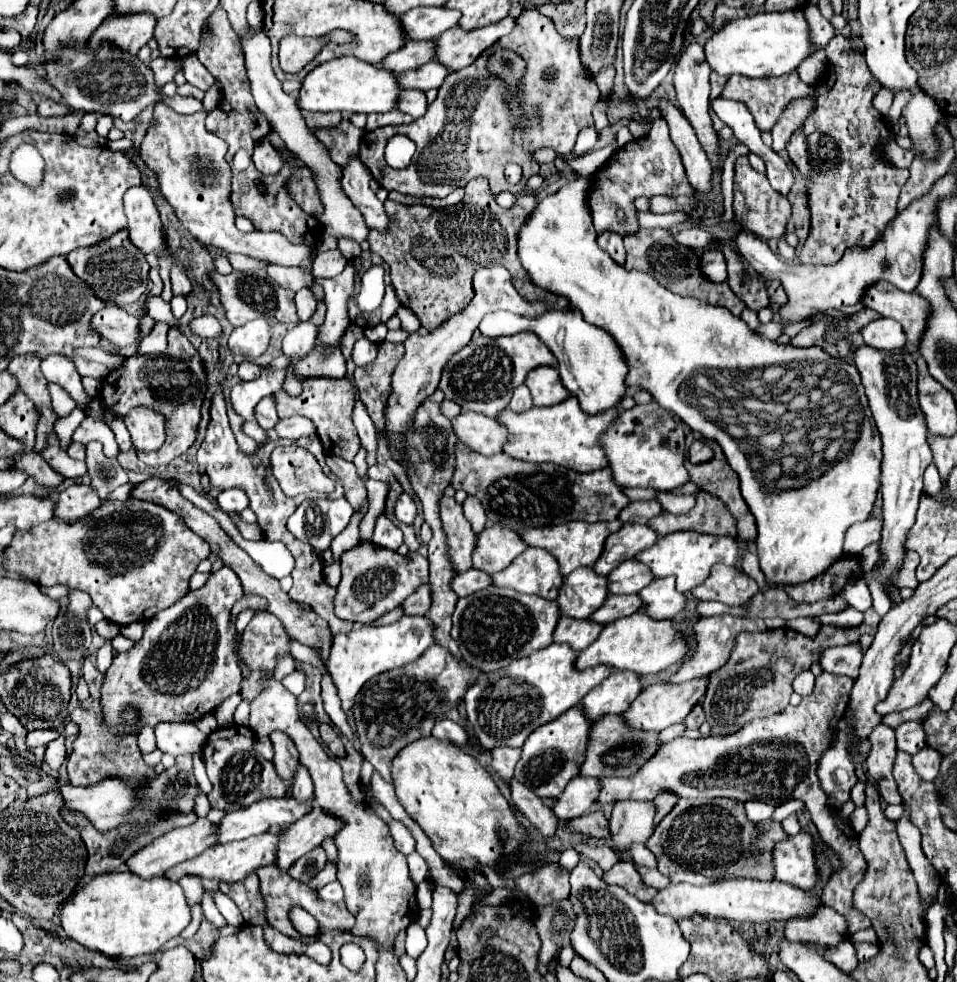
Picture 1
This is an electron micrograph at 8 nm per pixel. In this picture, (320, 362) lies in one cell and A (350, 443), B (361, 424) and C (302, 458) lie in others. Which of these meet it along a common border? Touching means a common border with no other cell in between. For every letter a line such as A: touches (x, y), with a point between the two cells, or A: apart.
A: touches (325, 376)
B: apart
C: apart

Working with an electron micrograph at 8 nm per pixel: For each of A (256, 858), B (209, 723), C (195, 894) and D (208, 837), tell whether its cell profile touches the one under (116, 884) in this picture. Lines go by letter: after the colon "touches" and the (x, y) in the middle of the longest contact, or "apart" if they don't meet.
A: touches (170, 879)
B: apart
C: touches (184, 894)
D: touches (141, 877)

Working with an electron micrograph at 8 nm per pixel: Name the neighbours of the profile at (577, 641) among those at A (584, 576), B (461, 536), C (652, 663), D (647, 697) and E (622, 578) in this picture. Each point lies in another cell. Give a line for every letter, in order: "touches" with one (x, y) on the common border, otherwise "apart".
A: touches (573, 617)
B: apart
C: touches (591, 642)
D: apart
E: apart

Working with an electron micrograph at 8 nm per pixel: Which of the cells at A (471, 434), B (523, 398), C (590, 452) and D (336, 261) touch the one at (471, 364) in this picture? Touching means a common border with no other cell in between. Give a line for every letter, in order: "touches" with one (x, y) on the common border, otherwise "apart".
A: touches (479, 413)
B: touches (512, 392)
C: touches (500, 411)
D: apart

